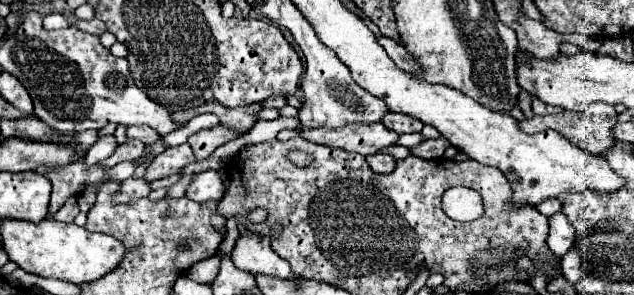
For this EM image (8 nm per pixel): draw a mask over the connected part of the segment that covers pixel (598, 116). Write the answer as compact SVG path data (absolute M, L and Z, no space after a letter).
M594 102L589 105L588 109L582 112L570 112L564 110L560 114L548 114L548 116L538 116L534 114L532 118L526 118L522 122L518 122L518 128L526 134L534 134L540 130L556 130L560 132L566 140L570 140L572 144L576 144L578 148L590 152L590 154L598 154L606 148L612 146L614 138L612 138L612 128L616 124L616 110L614 106L604 102Z

